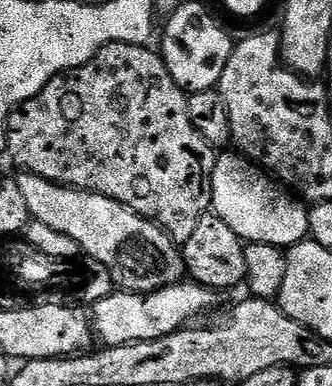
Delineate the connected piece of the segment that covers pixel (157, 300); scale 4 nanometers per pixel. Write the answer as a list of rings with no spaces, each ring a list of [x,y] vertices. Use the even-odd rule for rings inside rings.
[[[181,281],[152,293],[115,291],[93,302],[92,324],[97,340],[103,346],[127,345],[141,341],[164,339],[166,335],[185,328],[199,311],[206,311],[216,303],[217,292],[195,281]]]

